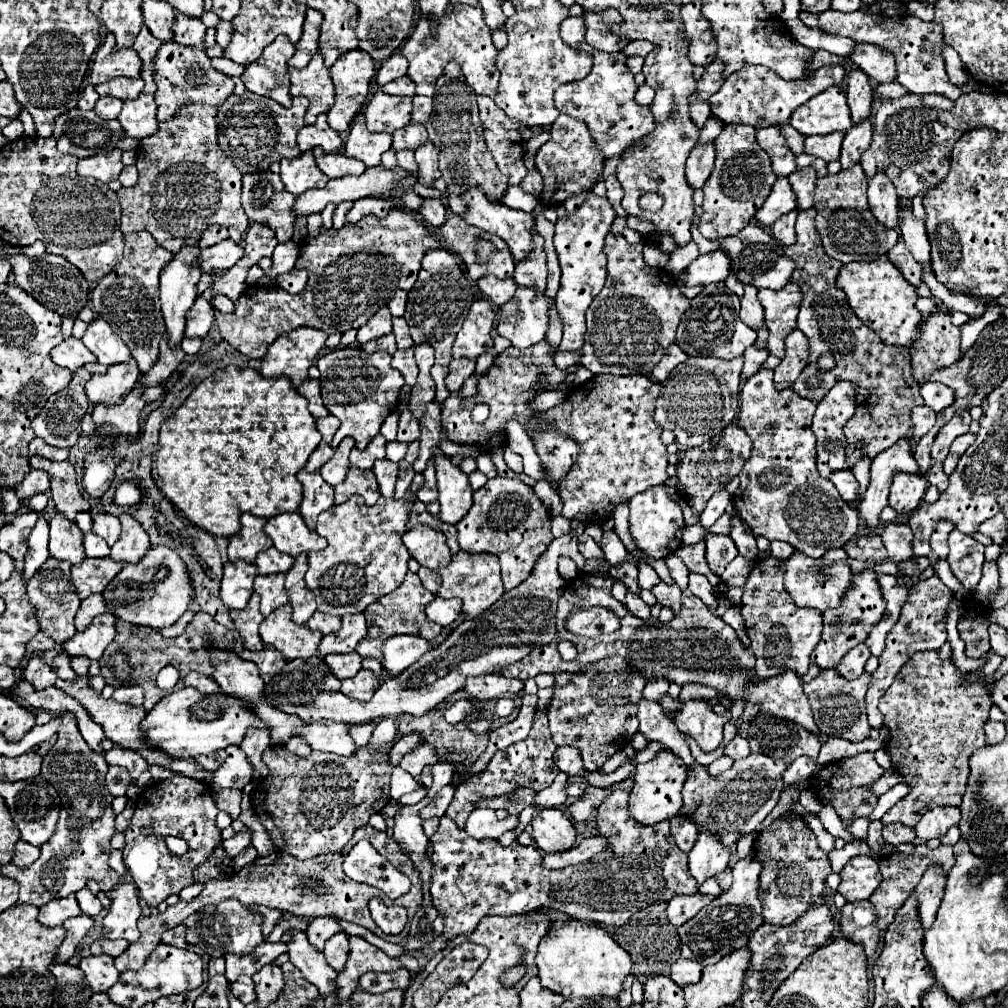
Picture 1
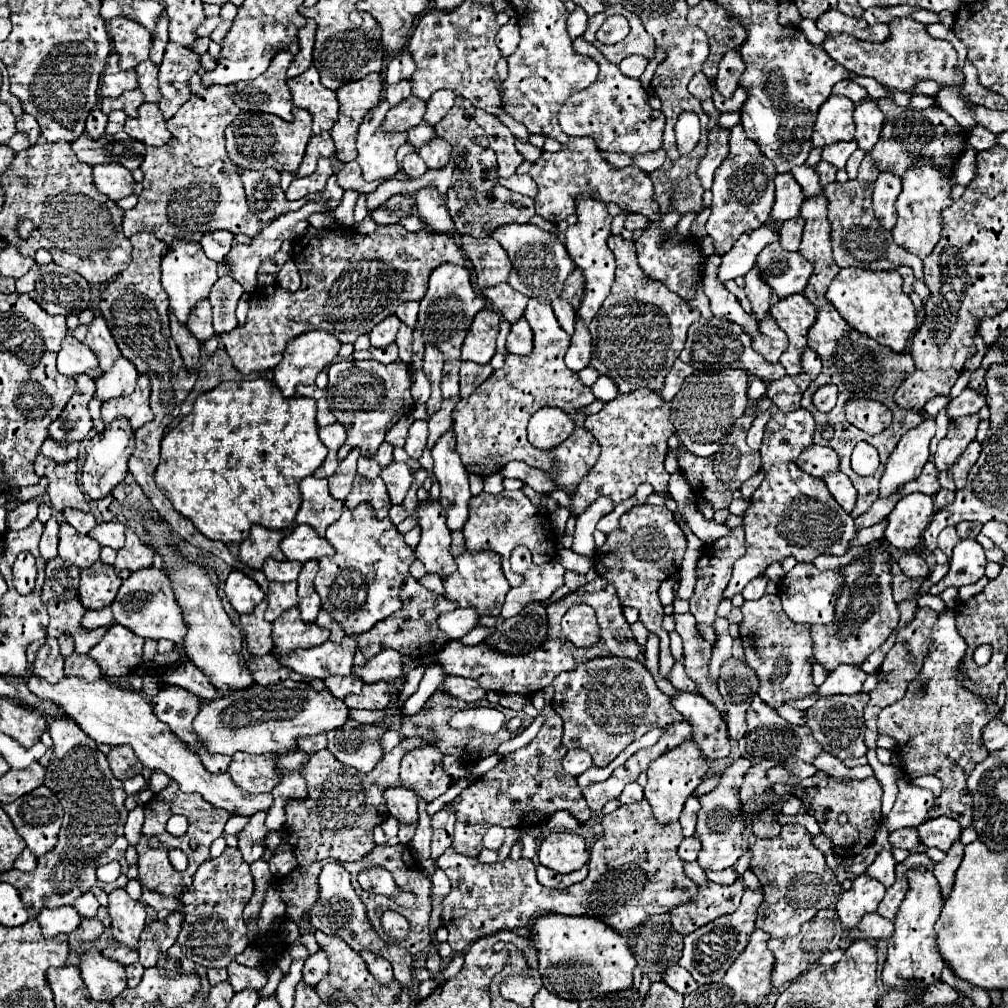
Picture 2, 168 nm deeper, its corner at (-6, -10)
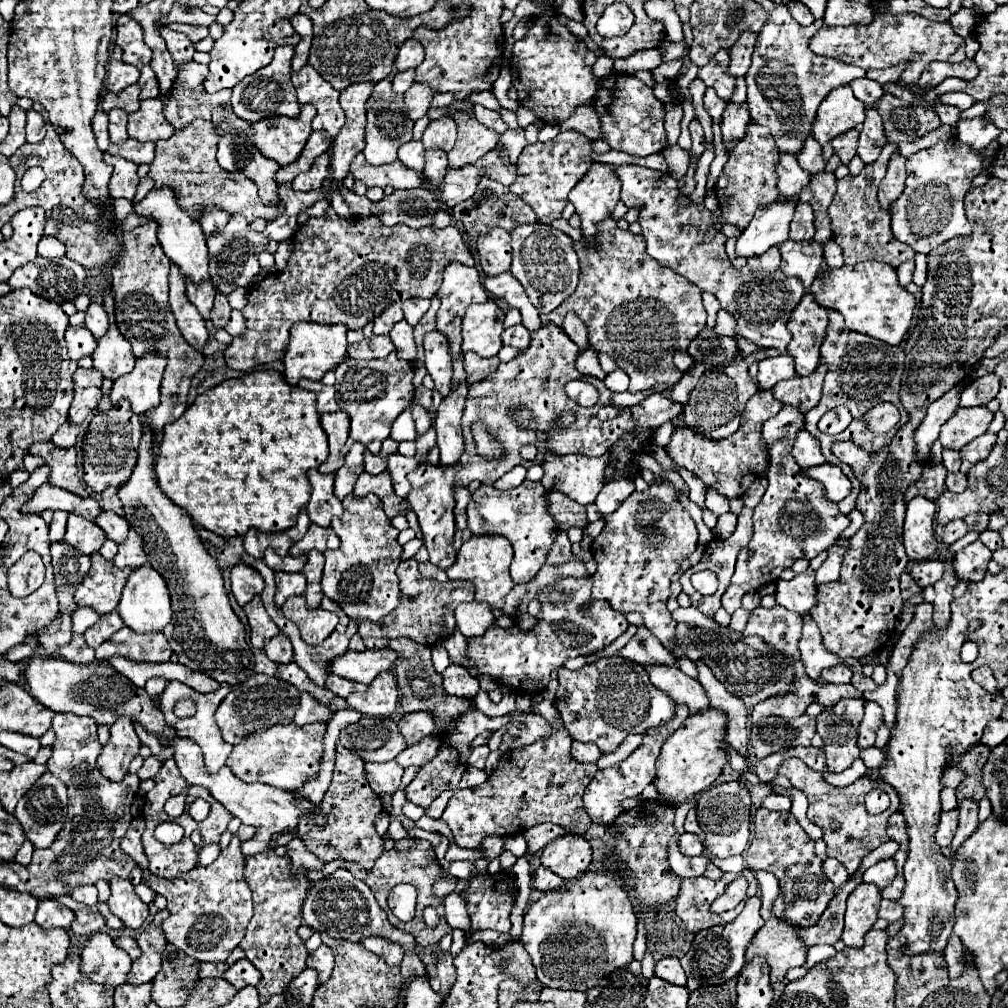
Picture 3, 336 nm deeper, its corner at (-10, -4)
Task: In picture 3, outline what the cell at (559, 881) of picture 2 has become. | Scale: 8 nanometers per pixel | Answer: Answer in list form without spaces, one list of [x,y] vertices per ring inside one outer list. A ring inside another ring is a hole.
[[[542,865],[538,867],[538,871],[534,871],[534,887],[540,889],[540,891],[550,891],[550,889],[556,889],[564,883],[562,877],[550,873],[550,869],[544,869]]]

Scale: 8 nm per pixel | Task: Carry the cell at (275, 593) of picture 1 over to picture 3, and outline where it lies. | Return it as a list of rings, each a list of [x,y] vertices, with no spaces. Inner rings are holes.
[[[276,573],[276,605],[282,607],[282,603],[288,597],[302,595],[306,589],[306,577],[302,573]]]

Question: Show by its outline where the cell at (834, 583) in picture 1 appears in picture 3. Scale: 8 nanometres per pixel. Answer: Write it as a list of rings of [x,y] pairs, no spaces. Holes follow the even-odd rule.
[[[808,567],[806,571],[798,573],[792,581],[778,579],[776,601],[794,613],[800,613],[800,615],[808,613],[818,603],[818,587],[814,581],[814,569]]]

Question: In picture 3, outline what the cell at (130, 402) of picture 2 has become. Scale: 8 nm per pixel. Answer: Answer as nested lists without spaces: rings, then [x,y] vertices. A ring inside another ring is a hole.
[[[148,353],[136,359],[132,373],[118,377],[110,391],[112,403],[128,399],[132,411],[142,415],[160,405],[160,381],[166,367],[166,357]]]

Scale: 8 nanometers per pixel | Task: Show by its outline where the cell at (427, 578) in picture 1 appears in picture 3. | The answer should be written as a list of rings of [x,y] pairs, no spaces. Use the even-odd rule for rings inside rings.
[[[420,563],[420,565],[418,565],[418,569],[420,569],[420,573],[422,573],[424,577],[428,577],[428,579],[434,579],[434,581],[440,581],[440,583],[448,581],[446,573],[444,573],[440,567],[432,565],[432,563]]]

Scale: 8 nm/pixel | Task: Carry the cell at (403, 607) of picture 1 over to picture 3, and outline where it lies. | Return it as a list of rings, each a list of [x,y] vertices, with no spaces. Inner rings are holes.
[[[406,559],[398,565],[396,575],[400,579],[400,593],[402,603],[394,609],[394,613],[388,613],[382,617],[382,621],[364,621],[358,627],[358,633],[362,635],[368,649],[382,649],[388,647],[392,639],[408,637],[416,643],[434,647],[436,643],[442,643],[446,633],[452,633],[456,629],[454,623],[454,609],[464,601],[474,601],[474,585],[470,581],[446,581],[438,583],[432,579],[426,579],[418,571],[416,559]]]

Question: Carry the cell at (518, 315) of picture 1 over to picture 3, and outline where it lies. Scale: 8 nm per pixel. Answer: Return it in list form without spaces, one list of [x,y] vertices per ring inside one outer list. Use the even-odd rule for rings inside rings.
[[[514,325],[502,333],[502,343],[516,349],[526,349],[530,345],[530,331],[524,325]]]

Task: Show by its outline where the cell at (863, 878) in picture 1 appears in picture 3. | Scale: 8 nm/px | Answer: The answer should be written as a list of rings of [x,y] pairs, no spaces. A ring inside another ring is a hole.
[[[860,883],[846,903],[846,925],[842,941],[848,947],[862,947],[864,933],[874,925],[880,905],[880,889],[870,883]]]

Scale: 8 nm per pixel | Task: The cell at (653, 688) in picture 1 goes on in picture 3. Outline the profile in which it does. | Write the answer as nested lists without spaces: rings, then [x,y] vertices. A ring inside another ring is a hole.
[[[654,483],[646,493],[632,493],[614,513],[606,515],[604,519],[606,525],[602,533],[592,541],[592,555],[598,563],[598,571],[592,577],[594,581],[592,597],[608,601],[620,613],[638,611],[644,617],[644,625],[668,649],[670,645],[674,645],[674,633],[676,633],[676,621],[672,619],[672,613],[666,609],[666,601],[670,597],[670,581],[672,575],[680,569],[682,561],[696,549],[698,531],[694,527],[694,521],[678,503],[674,487],[662,483]]]

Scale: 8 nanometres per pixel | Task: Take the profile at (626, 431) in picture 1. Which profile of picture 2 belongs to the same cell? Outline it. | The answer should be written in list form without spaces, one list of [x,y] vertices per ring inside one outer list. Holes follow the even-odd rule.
[[[632,391],[626,395],[618,395],[606,407],[590,415],[584,423],[588,431],[598,439],[602,453],[596,465],[588,473],[588,481],[582,481],[572,497],[574,513],[582,513],[594,499],[606,495],[614,503],[620,503],[632,497],[642,483],[650,483],[656,493],[666,493],[668,489],[668,473],[664,471],[664,457],[668,453],[668,437],[674,433],[674,425],[670,421],[670,403],[666,403],[654,391]]]

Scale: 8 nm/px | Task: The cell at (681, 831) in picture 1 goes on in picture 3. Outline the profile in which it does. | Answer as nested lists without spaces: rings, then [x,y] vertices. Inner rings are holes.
[[[682,833],[678,845],[680,845],[680,851],[684,855],[700,855],[704,851],[704,845],[702,845],[700,837],[692,835],[692,833]]]

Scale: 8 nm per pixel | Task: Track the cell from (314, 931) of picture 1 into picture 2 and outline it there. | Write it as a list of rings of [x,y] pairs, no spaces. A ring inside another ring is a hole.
[[[320,949],[318,953],[310,955],[306,959],[306,965],[304,965],[304,975],[302,975],[302,981],[308,985],[308,987],[316,987],[320,979],[324,979],[326,975],[326,953]]]

